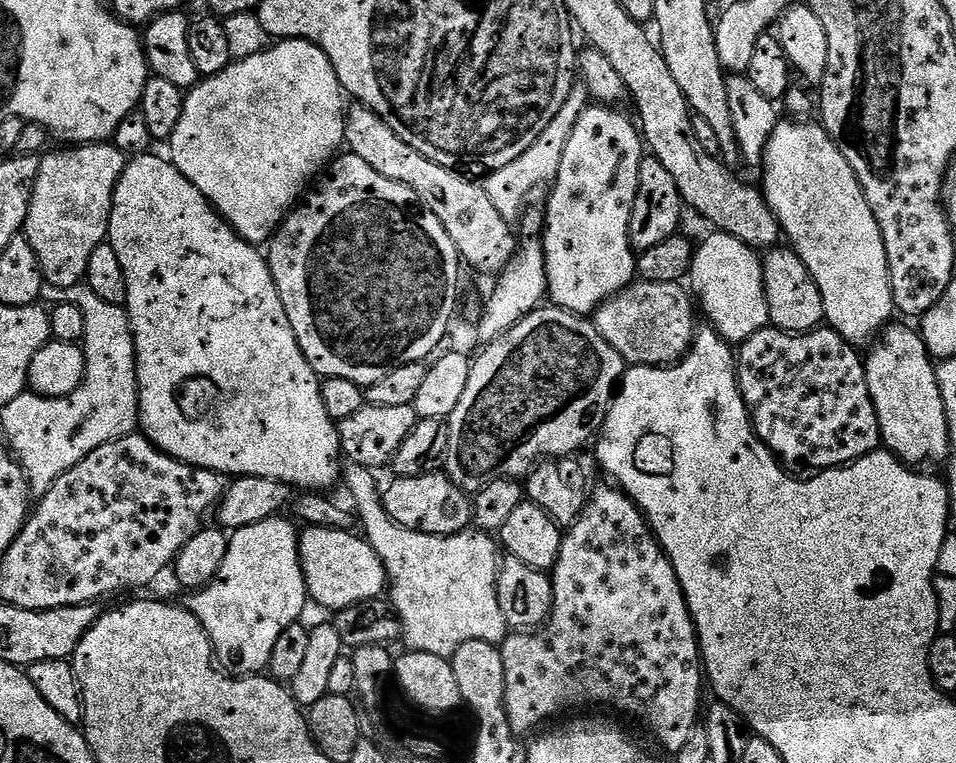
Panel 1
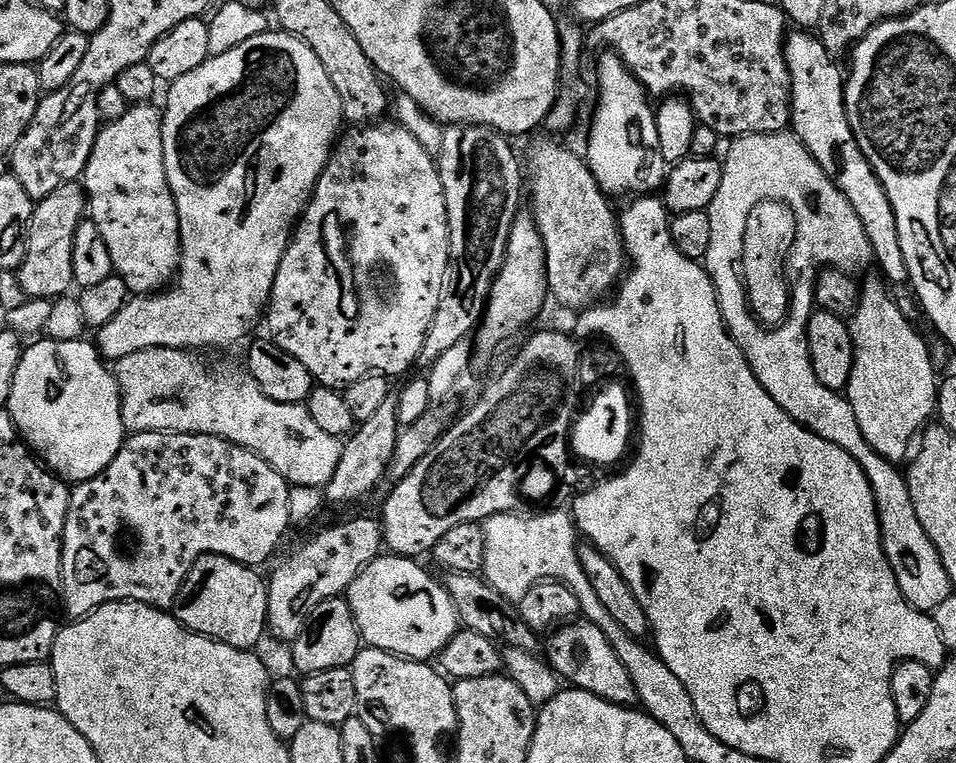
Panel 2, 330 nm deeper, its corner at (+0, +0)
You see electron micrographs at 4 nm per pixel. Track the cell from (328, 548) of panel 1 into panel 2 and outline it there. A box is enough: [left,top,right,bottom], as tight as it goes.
[346,554,461,661]

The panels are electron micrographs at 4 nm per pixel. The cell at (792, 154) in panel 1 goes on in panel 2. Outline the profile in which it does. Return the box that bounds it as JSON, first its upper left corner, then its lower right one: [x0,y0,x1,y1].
[846,279,937,465]

